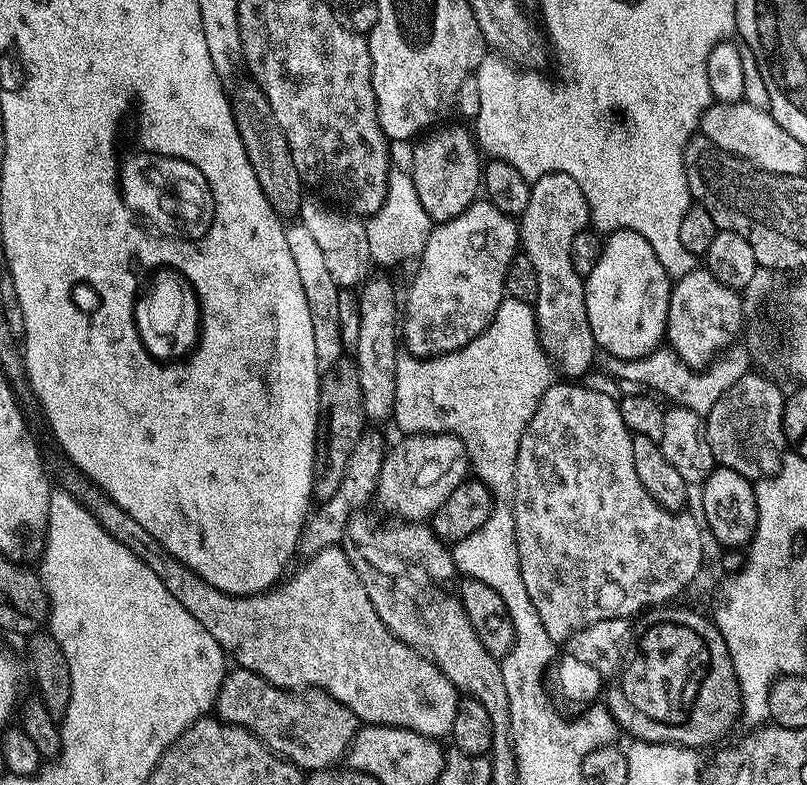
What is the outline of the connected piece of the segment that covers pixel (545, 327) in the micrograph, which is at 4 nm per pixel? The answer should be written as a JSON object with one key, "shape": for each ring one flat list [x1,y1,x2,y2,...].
{"shape":[[551,172,531,181,531,185,530,206,518,217,518,227,523,255,530,258,538,274,538,298,534,305,536,329,552,364,568,375,565,377,580,378,598,356,590,318,586,318,584,280,574,270,574,262,570,262,570,242,574,234,585,231,590,224,588,200,570,174]]}

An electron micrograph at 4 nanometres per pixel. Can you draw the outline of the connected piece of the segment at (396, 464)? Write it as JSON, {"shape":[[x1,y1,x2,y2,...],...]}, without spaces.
{"shape":[[418,432,415,435,405,435,401,444,396,444,387,449,384,461,382,462,382,470,380,477,376,483,375,499,381,500,390,511,393,517,399,518,404,522,428,522,438,510,438,506,442,506,442,502,446,502,446,498,450,498,450,494,454,494,454,490,458,490,458,486,462,481,469,479,470,463,466,446,458,437,450,433,428,433]]}

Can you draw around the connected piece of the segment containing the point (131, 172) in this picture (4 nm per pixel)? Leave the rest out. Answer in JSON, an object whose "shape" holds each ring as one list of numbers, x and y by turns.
{"shape":[[137,151,137,156,132,156,128,161,123,161,119,169,120,193,127,206,145,225,157,228,157,233,168,238,181,240,200,240,210,230,212,219,216,215,216,202,208,189,206,178,202,178,202,170,198,166,190,166,190,162,179,160,173,156,158,156,154,152]]}

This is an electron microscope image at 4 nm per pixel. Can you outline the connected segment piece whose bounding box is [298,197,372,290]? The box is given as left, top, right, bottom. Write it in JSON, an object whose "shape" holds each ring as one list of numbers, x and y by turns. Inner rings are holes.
{"shape":[[305,197,300,203,298,218,320,247,330,278,342,290,348,290,364,282,370,270,368,266,372,264,372,255,369,238,366,237,367,225,359,217,341,209,338,210,316,198]]}

